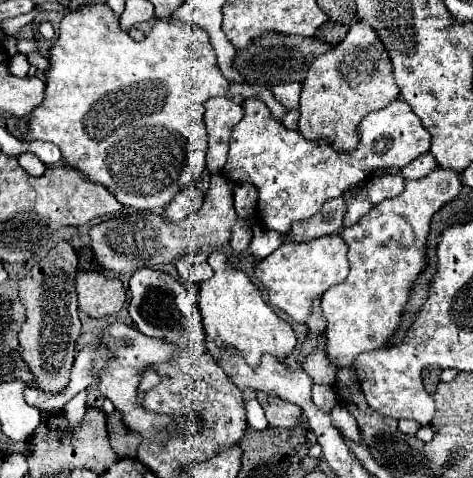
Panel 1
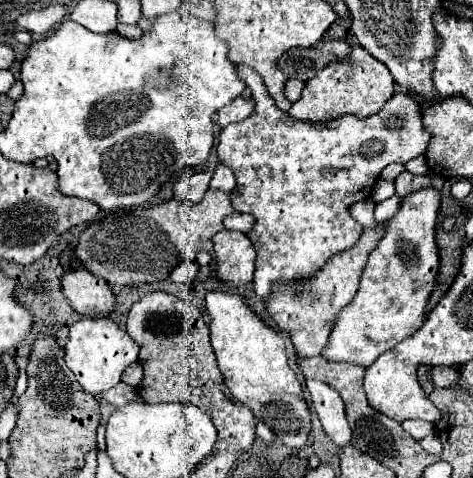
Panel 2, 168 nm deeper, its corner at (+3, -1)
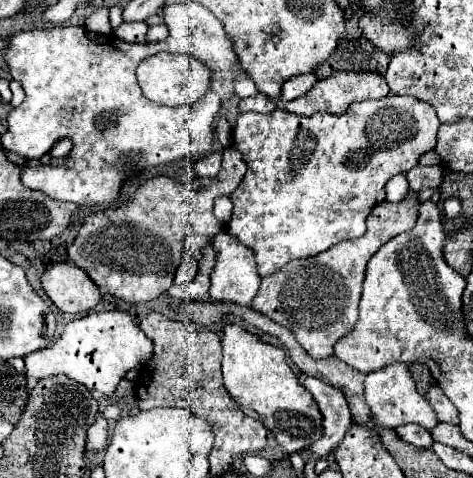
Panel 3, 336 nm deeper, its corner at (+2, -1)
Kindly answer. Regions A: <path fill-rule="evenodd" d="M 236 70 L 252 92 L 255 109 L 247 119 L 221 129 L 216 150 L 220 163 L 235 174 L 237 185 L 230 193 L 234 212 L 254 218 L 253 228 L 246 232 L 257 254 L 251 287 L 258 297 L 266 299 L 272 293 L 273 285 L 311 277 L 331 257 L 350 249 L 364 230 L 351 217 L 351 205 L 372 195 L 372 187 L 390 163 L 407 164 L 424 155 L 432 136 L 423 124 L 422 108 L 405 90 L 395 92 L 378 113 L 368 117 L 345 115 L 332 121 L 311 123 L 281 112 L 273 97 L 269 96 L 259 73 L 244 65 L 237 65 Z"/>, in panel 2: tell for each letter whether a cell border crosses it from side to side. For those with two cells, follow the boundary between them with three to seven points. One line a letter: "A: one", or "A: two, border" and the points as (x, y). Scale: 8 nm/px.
A: one

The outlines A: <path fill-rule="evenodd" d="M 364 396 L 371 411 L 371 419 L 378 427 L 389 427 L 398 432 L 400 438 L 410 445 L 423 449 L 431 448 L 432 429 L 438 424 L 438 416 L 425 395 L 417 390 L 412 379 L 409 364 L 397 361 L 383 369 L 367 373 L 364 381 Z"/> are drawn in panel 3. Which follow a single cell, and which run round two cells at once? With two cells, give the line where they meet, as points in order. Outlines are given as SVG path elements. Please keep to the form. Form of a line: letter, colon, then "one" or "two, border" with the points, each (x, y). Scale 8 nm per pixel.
A: two, border (395, 429), (401, 424), (414, 422), (425, 427), (430, 432)

